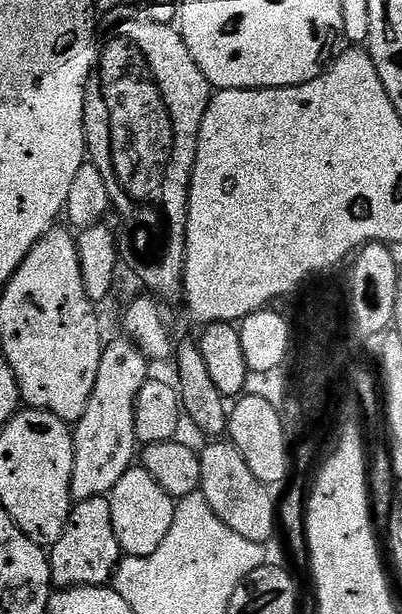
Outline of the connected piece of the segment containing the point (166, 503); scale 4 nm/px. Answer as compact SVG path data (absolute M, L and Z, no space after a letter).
M132 466L121 478L121 482L117 482L117 486L113 486L109 499L111 501L111 513L113 514L113 534L117 534L119 547L126 555L148 556L161 546L161 542L165 542L165 538L173 526L176 501L144 468Z

